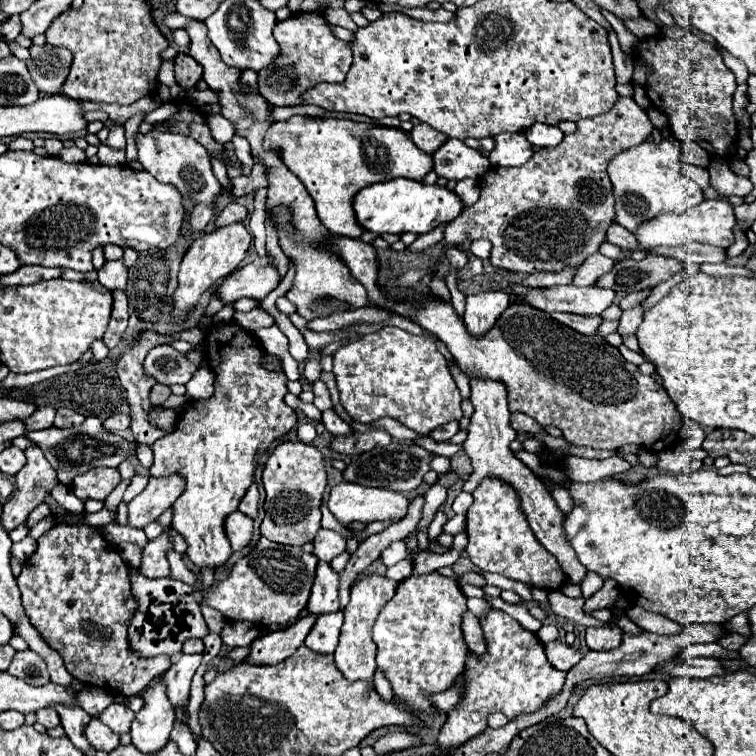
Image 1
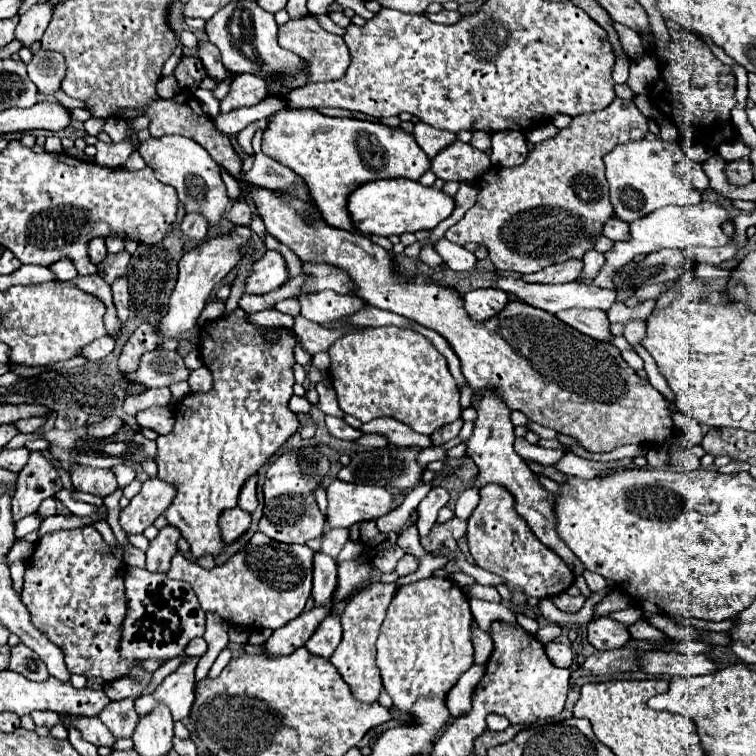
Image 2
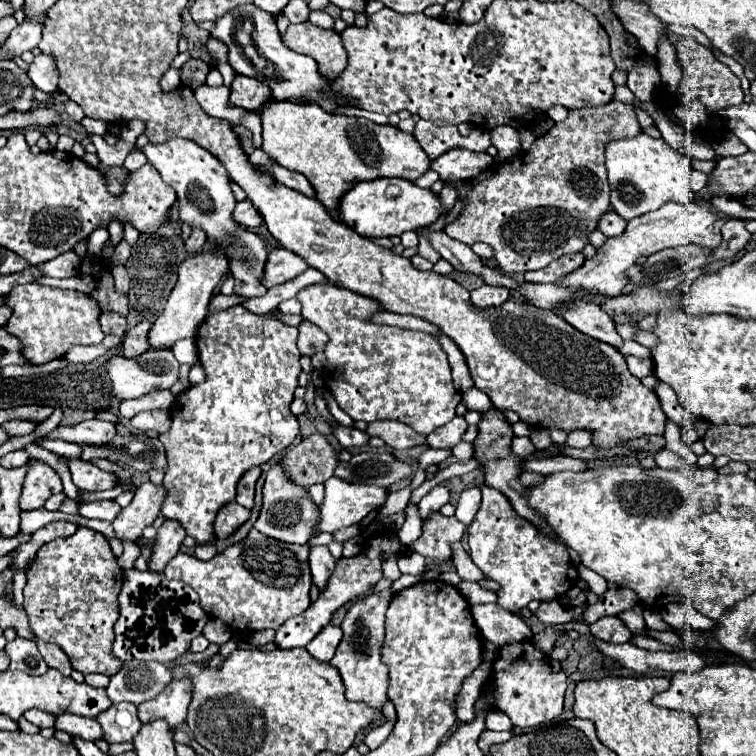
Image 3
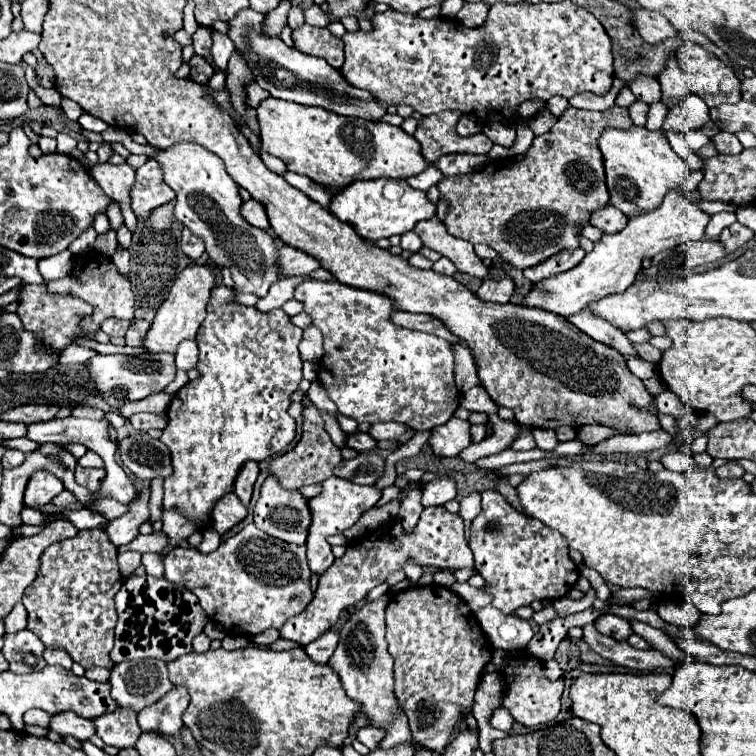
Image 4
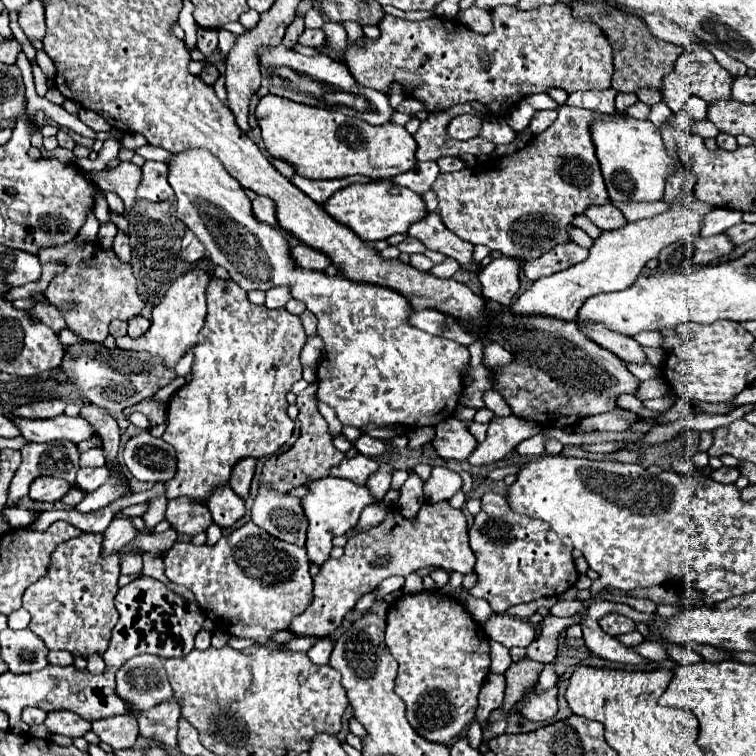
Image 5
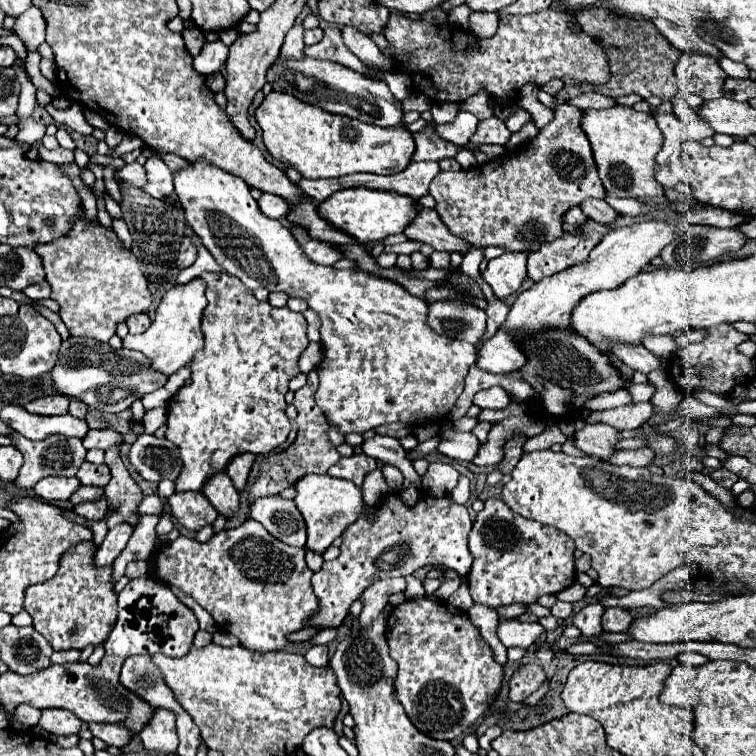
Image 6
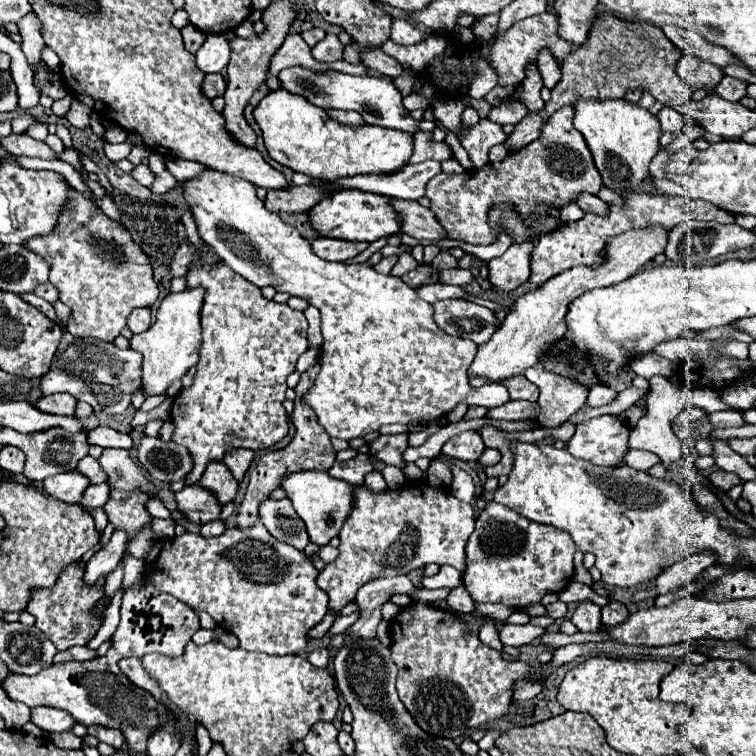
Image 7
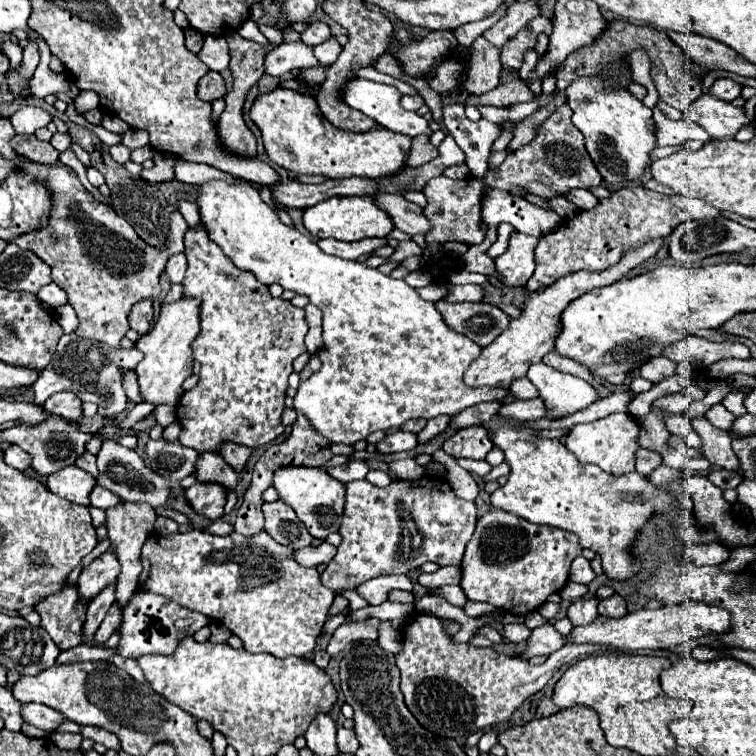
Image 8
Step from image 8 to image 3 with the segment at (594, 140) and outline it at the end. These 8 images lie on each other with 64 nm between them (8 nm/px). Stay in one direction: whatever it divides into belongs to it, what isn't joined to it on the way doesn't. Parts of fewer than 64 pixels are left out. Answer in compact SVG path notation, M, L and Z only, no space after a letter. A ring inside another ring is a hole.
M640 132L634 138L612 140L606 144L606 168L608 184L612 190L612 208L624 220L642 216L650 210L658 210L664 202L676 200L682 204L694 202L694 192L688 186L692 162L688 156L672 150L662 138L652 138Z

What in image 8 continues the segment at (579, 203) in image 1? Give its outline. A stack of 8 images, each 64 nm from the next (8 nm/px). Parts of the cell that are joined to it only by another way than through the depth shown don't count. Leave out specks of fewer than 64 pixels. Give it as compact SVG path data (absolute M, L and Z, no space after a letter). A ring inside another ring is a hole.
M568 104L556 108L556 112L536 128L536 138L532 142L508 152L502 166L498 170L488 170L486 174L486 186L512 194L518 194L518 186L522 186L540 198L562 196L570 188L590 188L598 186L600 182L602 176L584 148L582 132L572 124L572 110ZM438 176L432 178L426 186L424 186L424 194L428 198L428 206L424 208L426 218L430 220L432 228L426 234L426 244L446 244L450 240L456 242L464 242L464 244L480 244L484 240L484 232L480 230L480 198L482 198L484 186L480 182L476 182L474 178L466 178L462 182L450 180L446 176Z

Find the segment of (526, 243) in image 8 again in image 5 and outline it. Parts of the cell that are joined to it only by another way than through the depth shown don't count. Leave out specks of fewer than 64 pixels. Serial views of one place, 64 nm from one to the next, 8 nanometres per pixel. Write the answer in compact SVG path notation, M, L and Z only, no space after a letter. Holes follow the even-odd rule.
M508 256L492 260L478 274L478 278L482 282L482 296L510 306L512 296L520 288L520 270L522 270L522 264L524 262L512 260Z

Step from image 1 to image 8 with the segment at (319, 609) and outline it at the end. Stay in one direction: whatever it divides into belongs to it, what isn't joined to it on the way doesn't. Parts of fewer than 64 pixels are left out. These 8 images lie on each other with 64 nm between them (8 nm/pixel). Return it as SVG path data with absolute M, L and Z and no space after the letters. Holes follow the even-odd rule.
M278 468L276 476L272 480L272 486L280 494L280 500L288 502L296 516L306 524L308 532L314 538L326 538L330 532L336 532L342 522L342 510L344 510L344 494L346 488L342 482L334 480L320 468Z

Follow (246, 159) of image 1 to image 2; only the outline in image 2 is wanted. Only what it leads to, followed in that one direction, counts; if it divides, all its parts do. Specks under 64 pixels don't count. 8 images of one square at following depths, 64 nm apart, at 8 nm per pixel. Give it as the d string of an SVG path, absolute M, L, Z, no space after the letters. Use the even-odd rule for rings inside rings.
M269 117L264 118L264 120L258 120L258 122L252 122L246 128L244 128L244 130L238 133L238 142L249 156L254 155L251 139L254 136L255 131L257 128L264 130L264 128L266 128L266 124L268 124L268 120L270 120Z

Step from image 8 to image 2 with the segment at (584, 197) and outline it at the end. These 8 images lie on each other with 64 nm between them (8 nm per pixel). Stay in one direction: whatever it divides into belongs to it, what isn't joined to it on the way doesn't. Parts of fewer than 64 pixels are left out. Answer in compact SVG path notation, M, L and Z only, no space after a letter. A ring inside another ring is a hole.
M612 216L608 220L608 224L604 224L604 232L606 238L610 240L628 240L628 224L624 224L620 218Z

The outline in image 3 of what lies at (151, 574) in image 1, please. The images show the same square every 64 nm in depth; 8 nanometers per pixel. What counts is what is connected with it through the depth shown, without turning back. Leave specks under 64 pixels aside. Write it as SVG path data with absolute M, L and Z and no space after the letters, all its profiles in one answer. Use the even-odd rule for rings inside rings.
M164 518L164 524L158 528L156 536L156 546L152 548L152 558L150 558L150 570L162 572L164 566L176 552L180 550L182 540L186 538L186 532L178 520L168 520Z

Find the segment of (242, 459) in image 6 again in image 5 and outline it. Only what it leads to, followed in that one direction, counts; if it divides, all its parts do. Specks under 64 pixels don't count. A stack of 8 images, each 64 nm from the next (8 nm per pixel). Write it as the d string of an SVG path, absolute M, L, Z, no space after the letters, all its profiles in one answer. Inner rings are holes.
M244 458L244 460L240 460L240 464L236 464L236 468L232 468L230 488L240 498L246 498L248 496L250 482L252 482L252 476L254 476L254 466L256 466L256 460L254 458Z

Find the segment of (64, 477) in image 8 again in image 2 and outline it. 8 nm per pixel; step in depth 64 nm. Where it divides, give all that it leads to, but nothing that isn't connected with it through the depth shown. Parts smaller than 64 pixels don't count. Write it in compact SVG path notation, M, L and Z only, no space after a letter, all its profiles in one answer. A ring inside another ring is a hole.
M30 452L28 464L20 470L18 490L12 500L14 520L20 520L38 510L40 502L48 496L56 496L62 488L58 472L44 460L40 452Z

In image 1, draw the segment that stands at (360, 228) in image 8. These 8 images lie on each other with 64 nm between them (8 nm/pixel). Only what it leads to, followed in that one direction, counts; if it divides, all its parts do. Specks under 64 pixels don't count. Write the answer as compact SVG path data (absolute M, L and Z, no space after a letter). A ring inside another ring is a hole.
M394 178L388 182L378 182L362 188L354 196L354 212L356 220L364 230L370 230L374 234L426 234L434 230L442 222L454 220L462 212L460 198L442 186L428 186L422 182L412 182L408 178Z

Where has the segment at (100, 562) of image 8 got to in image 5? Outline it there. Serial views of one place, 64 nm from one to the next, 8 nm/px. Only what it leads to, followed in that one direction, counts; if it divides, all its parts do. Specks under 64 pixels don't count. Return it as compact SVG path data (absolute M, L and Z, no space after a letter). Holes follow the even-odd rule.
M112 520L108 530L104 532L104 542L102 542L102 556L110 556L114 552L120 552L128 542L136 538L136 528L132 526L130 520Z

